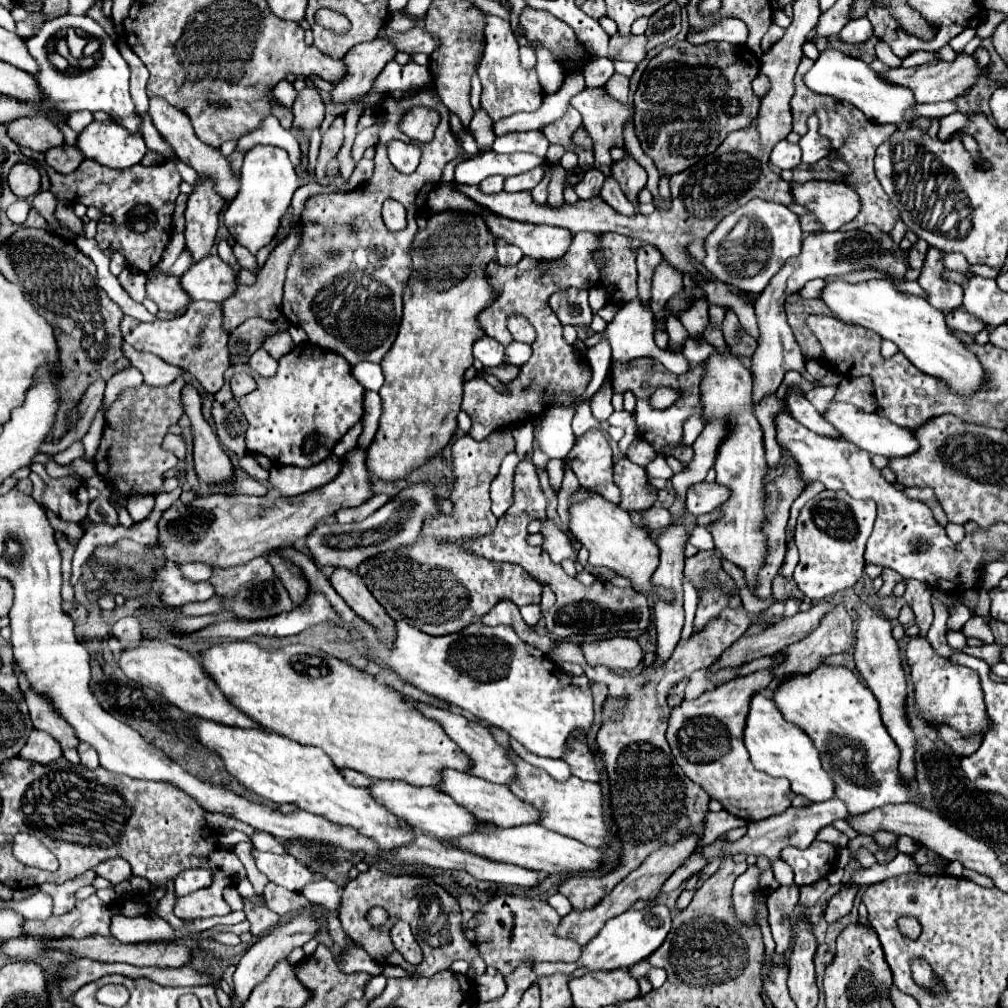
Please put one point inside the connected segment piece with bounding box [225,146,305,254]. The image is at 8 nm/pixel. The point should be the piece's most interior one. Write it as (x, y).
(268, 180)

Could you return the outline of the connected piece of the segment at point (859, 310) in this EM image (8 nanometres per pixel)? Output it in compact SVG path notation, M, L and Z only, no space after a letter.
M843 280L825 282L819 298L839 320L863 326L897 344L897 348L911 360L911 364L929 376L945 380L951 390L969 396L983 386L983 368L979 360L965 348L959 338L949 332L943 312L933 308L927 300L899 292L889 280L867 280L857 284Z

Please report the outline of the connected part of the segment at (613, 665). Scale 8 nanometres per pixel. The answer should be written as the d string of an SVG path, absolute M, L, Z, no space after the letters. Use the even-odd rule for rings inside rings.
M623 636L587 642L579 646L589 666L607 666L611 670L631 670L643 658L643 650L637 644L637 640Z

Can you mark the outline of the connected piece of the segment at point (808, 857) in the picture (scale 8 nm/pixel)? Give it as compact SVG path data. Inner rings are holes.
M813 840L809 848L800 850L798 848L783 848L781 860L785 860L794 872L795 884L813 884L821 878L825 878L831 870L831 852L837 852L833 844Z

